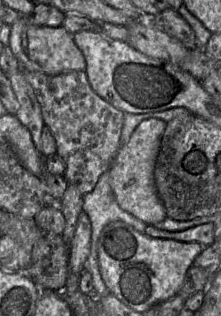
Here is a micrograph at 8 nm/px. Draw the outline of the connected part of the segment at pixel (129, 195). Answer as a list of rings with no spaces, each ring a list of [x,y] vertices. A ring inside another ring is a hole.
[[[156,118],[143,120],[132,133],[128,143],[119,148],[109,168],[110,186],[120,208],[154,226],[167,218],[154,180],[155,163],[166,125],[167,122]]]

